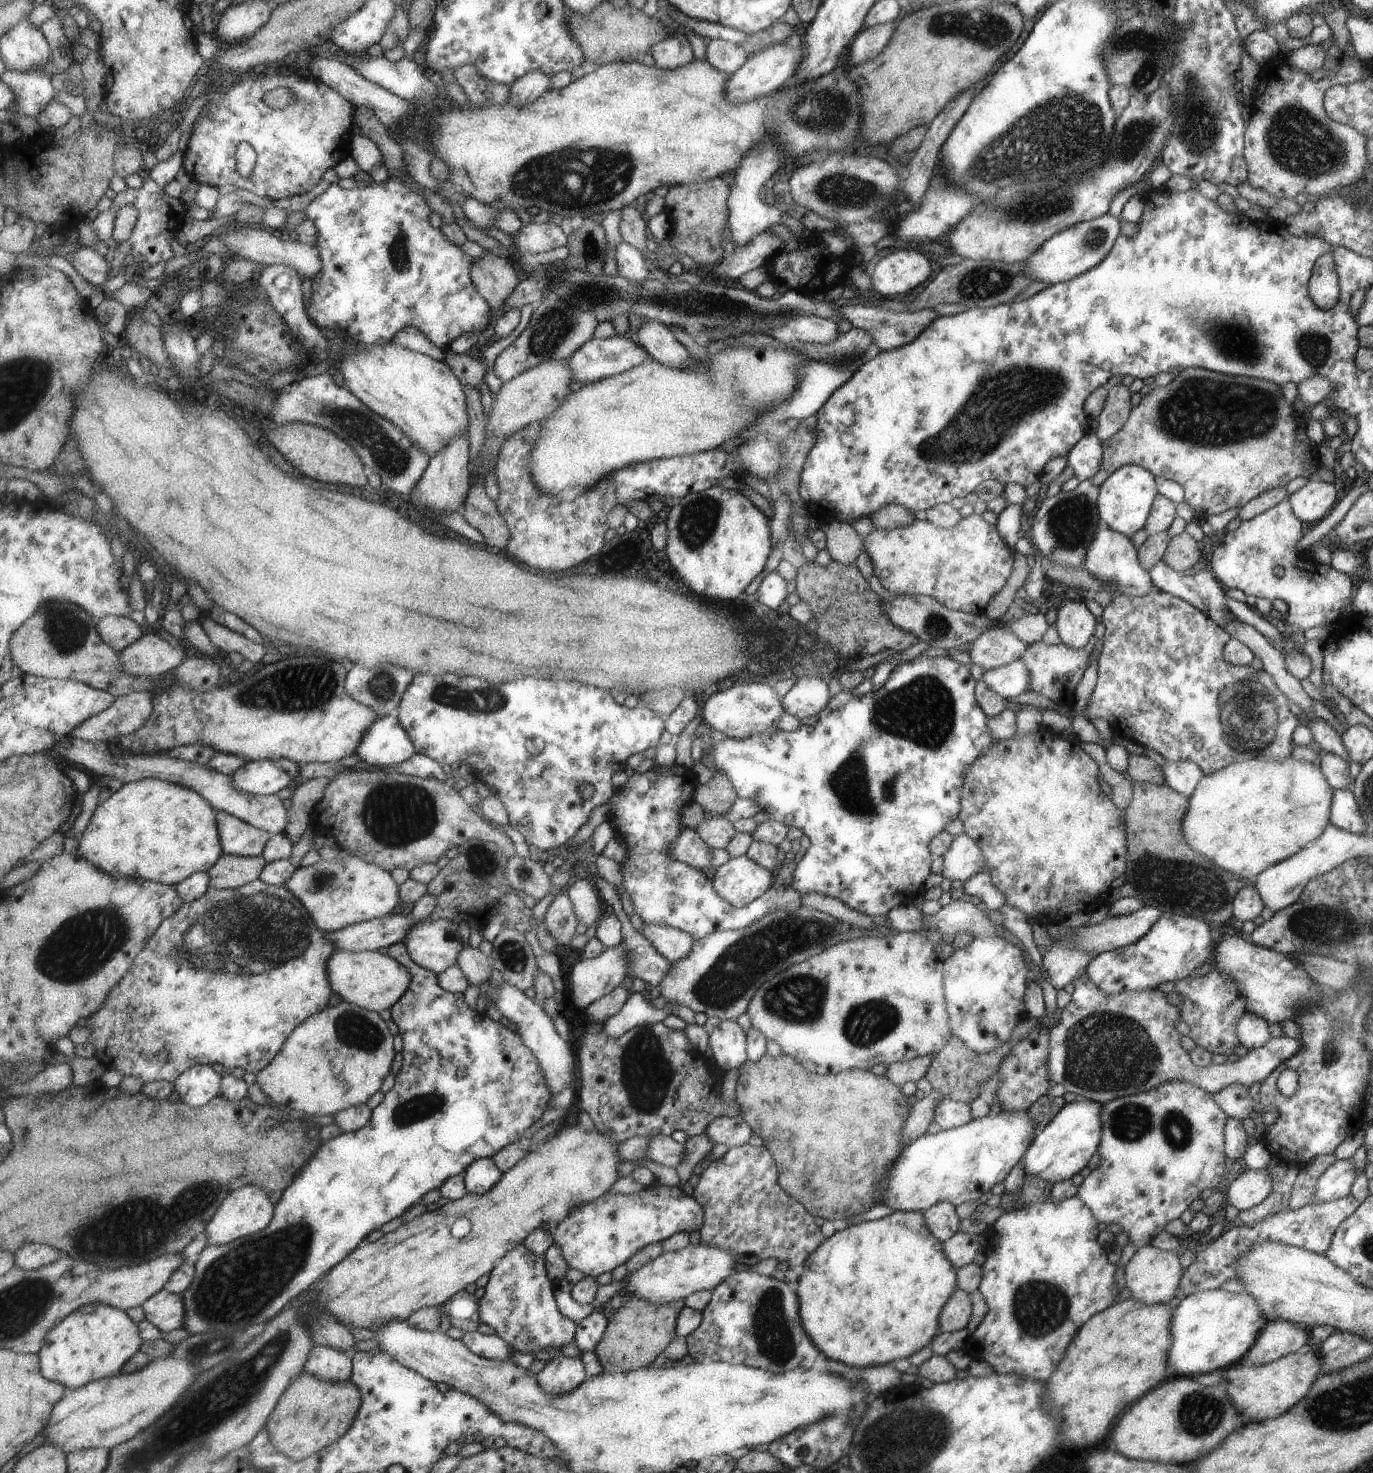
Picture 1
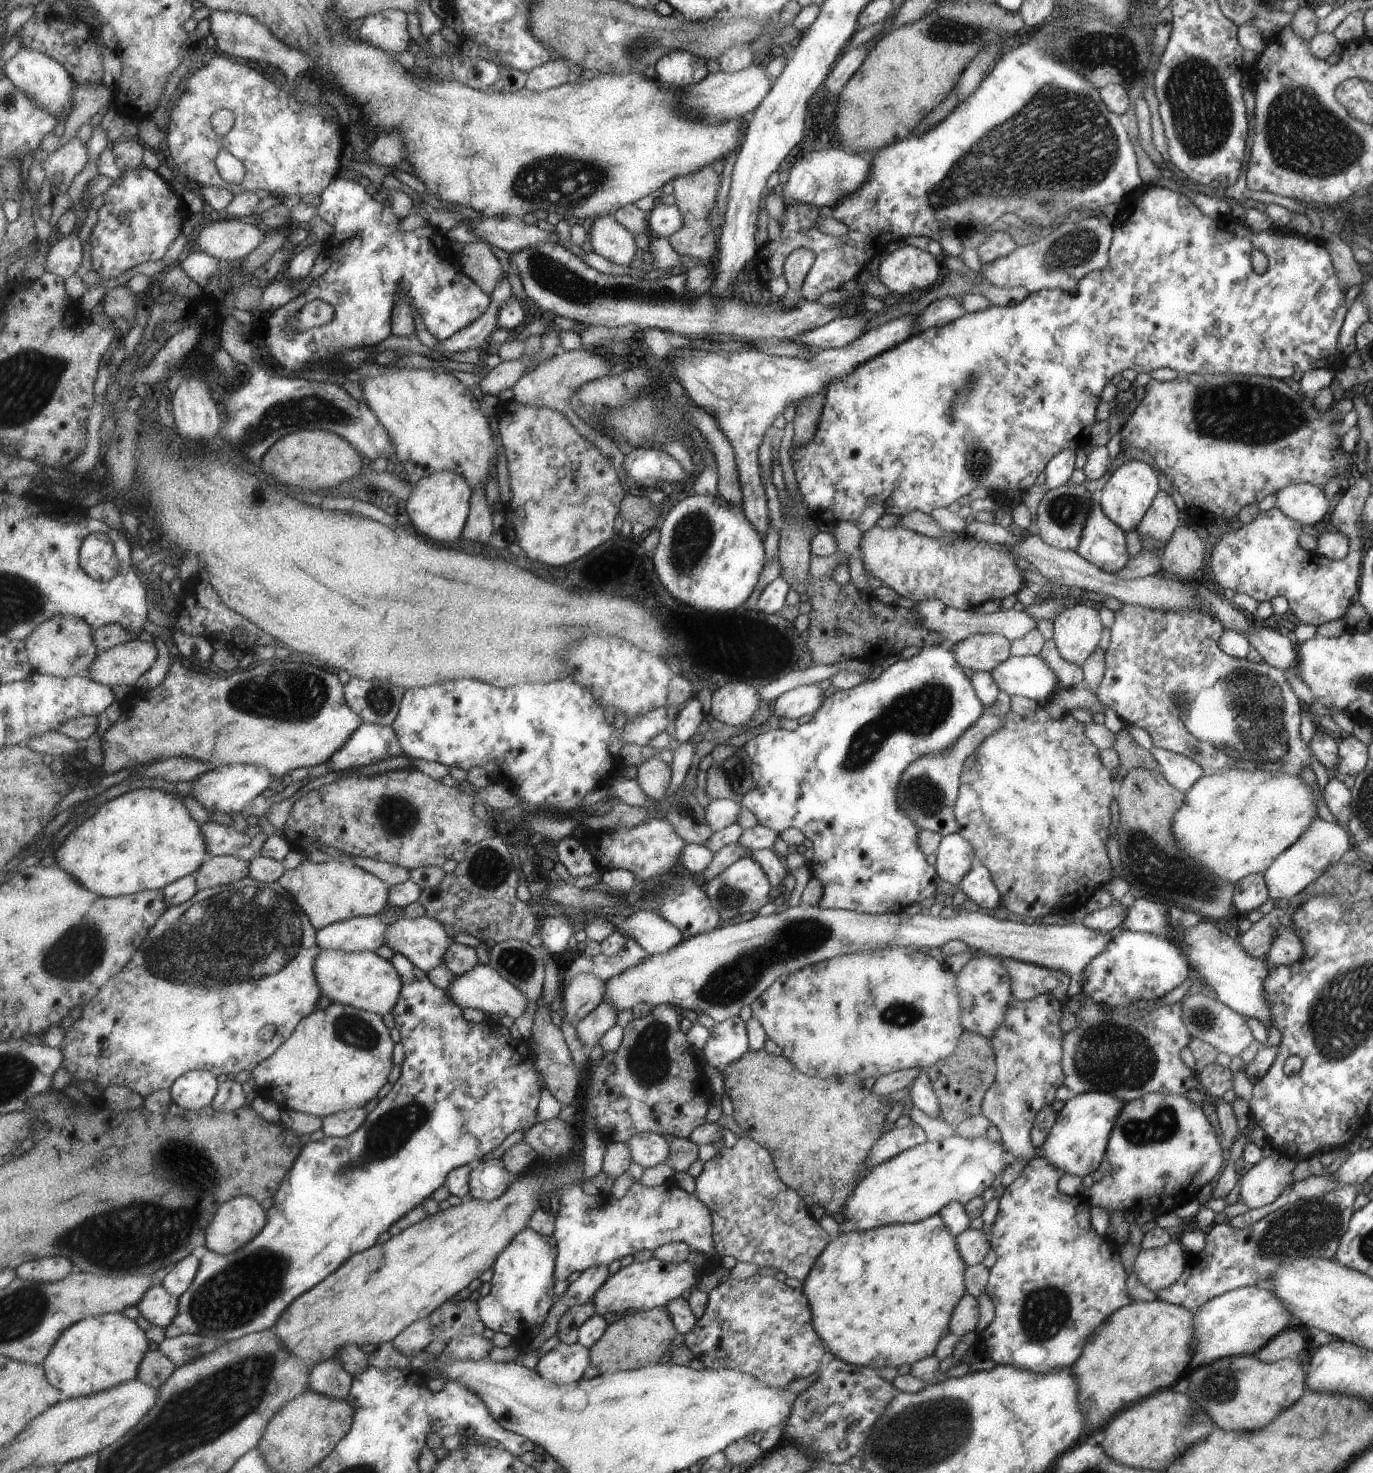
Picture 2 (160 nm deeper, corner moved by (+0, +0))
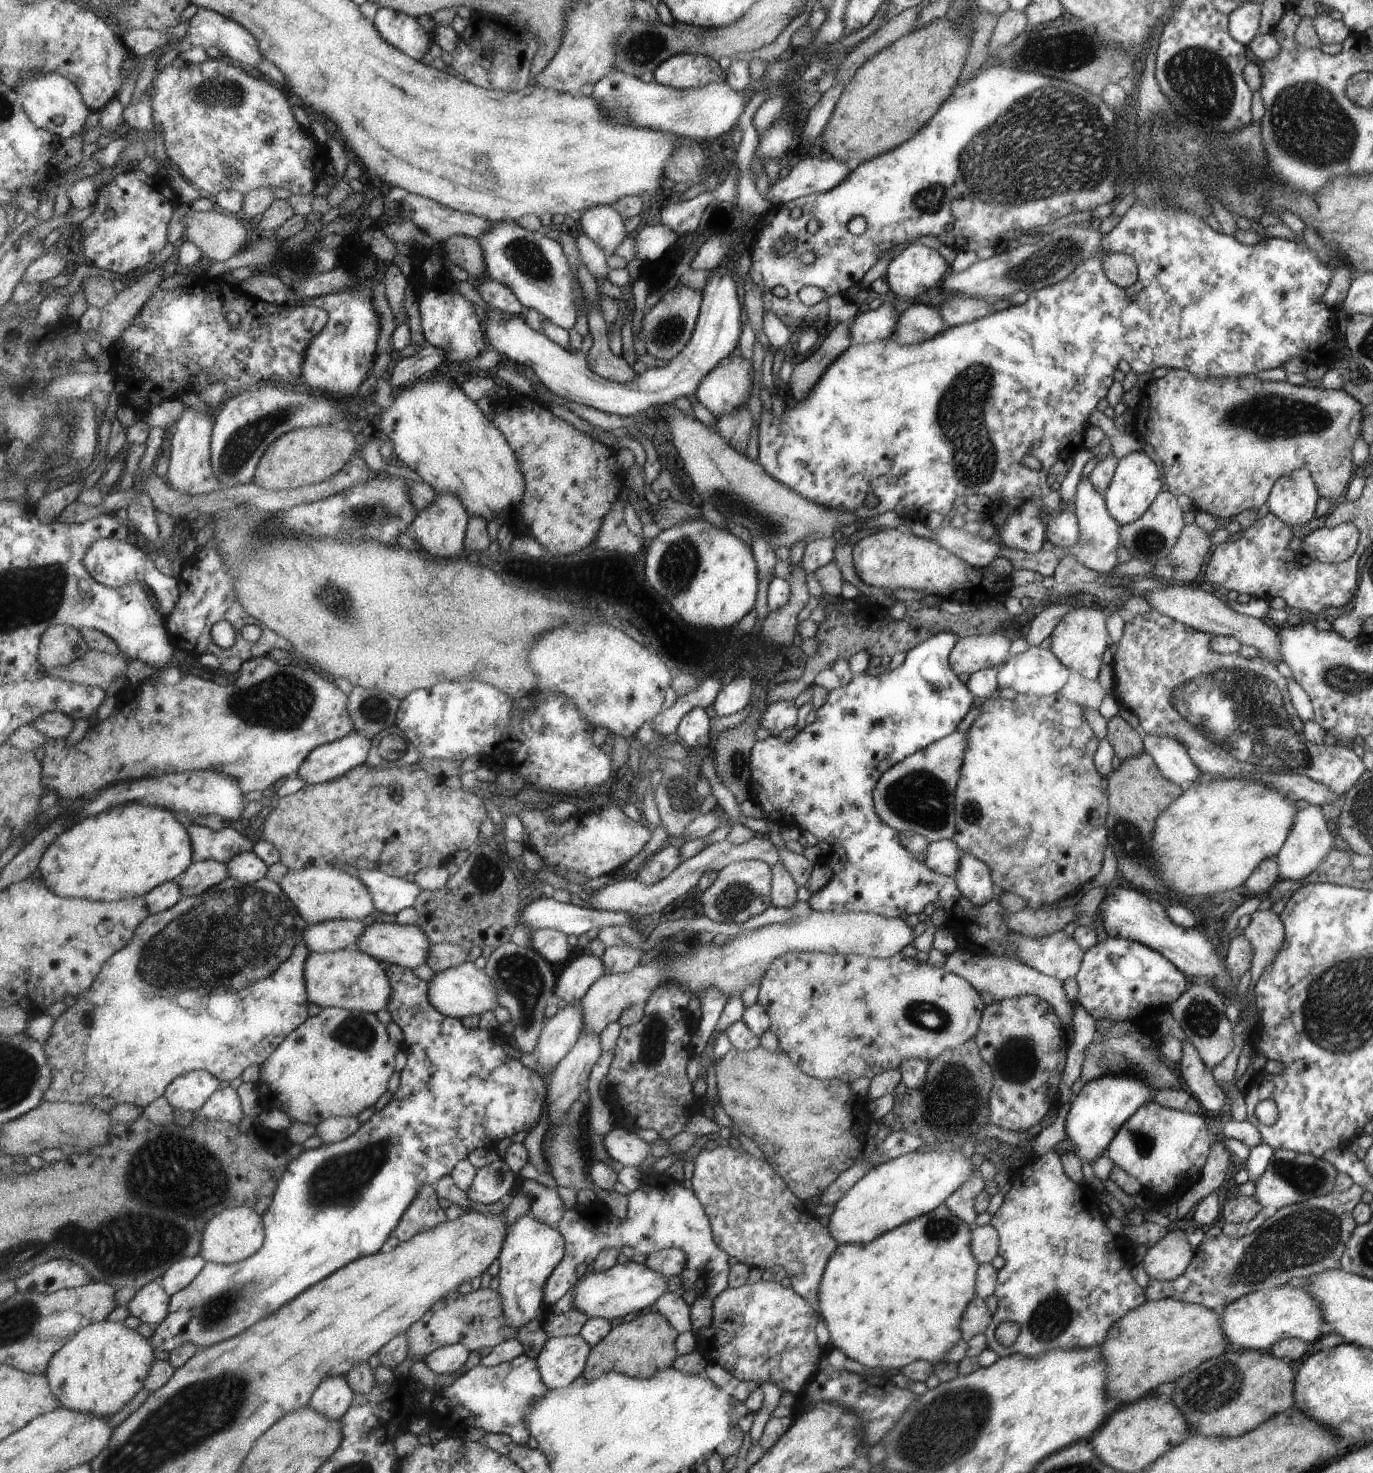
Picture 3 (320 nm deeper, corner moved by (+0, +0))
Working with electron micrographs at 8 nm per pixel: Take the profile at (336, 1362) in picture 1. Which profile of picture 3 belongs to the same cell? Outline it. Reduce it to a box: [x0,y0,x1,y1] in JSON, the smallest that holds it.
[309,1377,356,1421]

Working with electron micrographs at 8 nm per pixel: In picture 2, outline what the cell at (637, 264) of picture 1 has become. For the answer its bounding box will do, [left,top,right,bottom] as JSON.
[587,215,637,267]

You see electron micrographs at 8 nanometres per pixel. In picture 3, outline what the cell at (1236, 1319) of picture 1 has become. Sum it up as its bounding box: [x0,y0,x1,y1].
[1219,1285,1326,1352]

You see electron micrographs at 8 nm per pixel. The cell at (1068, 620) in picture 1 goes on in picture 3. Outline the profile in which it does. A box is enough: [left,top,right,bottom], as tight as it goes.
[1050,606,1109,679]

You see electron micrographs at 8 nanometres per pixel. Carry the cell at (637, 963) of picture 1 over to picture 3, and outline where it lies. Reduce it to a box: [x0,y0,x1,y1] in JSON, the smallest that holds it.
[554,952,607,1001]

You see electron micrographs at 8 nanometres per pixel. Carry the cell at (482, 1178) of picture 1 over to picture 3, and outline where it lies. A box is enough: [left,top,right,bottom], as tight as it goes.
[466,1160,515,1204]

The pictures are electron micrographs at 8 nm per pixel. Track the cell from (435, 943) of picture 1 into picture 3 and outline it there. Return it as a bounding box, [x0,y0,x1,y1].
[355,923,430,969]

